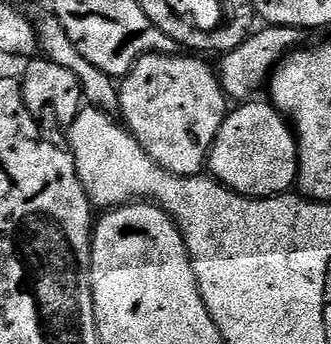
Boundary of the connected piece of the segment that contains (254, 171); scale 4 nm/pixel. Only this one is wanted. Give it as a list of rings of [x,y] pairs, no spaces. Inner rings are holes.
[[[248,100],[231,111],[208,154],[207,173],[243,198],[276,198],[296,186],[300,171],[295,133],[271,101]]]

